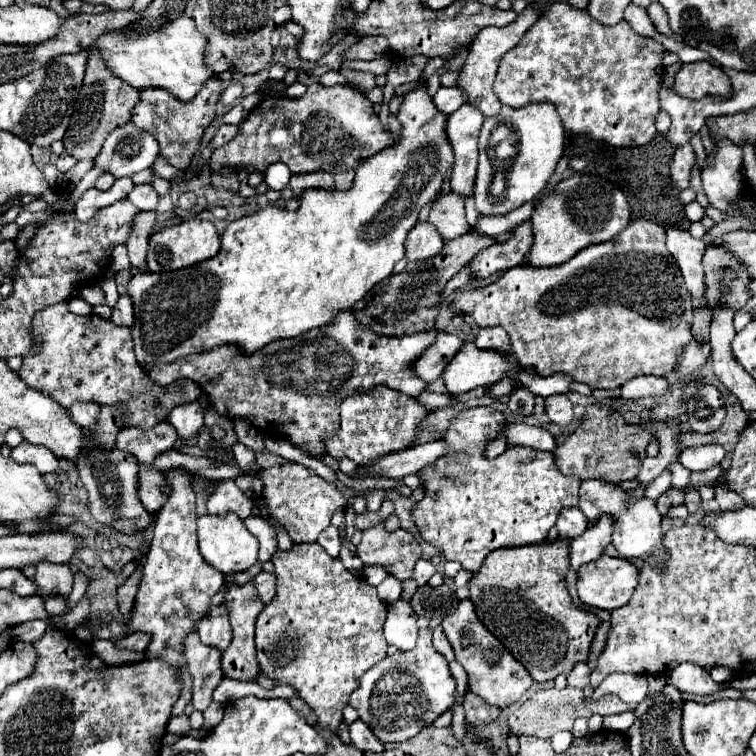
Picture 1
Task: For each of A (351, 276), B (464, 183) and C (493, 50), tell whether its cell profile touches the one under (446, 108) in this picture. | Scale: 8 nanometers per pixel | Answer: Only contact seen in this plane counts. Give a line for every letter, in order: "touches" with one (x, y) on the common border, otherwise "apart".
A: touches (437, 108)
B: touches (456, 109)
C: touches (463, 92)

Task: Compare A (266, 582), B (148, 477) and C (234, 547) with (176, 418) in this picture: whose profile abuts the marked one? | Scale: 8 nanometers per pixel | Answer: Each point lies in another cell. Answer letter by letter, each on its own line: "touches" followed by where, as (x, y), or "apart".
A: apart
B: apart
C: apart

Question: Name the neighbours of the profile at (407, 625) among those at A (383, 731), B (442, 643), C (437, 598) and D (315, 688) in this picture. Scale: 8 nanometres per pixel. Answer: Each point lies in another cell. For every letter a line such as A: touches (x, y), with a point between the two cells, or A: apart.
A: touches (415, 644)
B: apart
C: touches (412, 609)
D: touches (383, 626)

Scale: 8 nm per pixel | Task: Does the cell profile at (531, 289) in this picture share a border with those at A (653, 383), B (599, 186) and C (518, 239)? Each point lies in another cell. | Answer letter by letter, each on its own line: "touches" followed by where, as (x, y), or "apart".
A: touches (643, 375)
B: touches (577, 252)
C: touches (512, 267)

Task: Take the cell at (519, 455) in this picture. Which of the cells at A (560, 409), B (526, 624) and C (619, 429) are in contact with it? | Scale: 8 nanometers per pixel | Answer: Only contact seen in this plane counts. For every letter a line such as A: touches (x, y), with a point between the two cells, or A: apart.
A: apart
B: touches (508, 548)
C: touches (564, 473)

